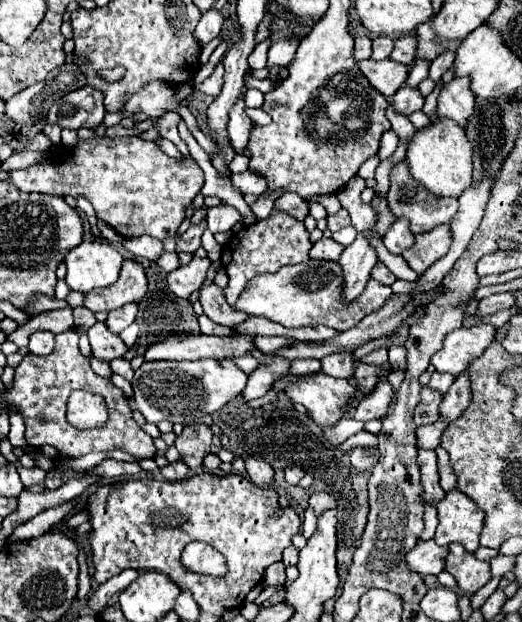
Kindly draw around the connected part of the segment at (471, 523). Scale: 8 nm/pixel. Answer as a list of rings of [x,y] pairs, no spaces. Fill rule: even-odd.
[[[451,490],[441,502],[437,502],[437,510],[439,526],[435,532],[435,542],[439,546],[459,542],[465,546],[467,552],[475,552],[479,548],[479,536],[485,518],[477,504],[463,492]]]

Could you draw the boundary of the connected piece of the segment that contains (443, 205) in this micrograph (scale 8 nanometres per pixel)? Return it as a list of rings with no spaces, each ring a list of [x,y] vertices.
[[[399,162],[391,172],[391,188],[387,192],[389,206],[397,218],[407,218],[413,234],[429,232],[439,224],[449,224],[457,214],[457,200],[425,200],[425,188],[413,180],[407,162]]]

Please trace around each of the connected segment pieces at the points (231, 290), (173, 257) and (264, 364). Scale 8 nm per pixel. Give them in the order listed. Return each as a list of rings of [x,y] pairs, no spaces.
[[[273,210],[269,218],[257,222],[253,226],[245,226],[241,232],[237,232],[231,238],[229,244],[223,246],[223,254],[221,254],[221,264],[229,274],[229,284],[225,288],[225,298],[227,298],[229,306],[235,308],[239,294],[243,292],[245,284],[253,276],[263,274],[263,272],[277,272],[285,264],[307,262],[309,250],[311,250],[311,240],[309,240],[309,232],[305,230],[303,222],[293,220],[291,216],[285,216],[285,212]]]
[[[165,252],[165,254],[161,254],[161,260],[157,260],[157,264],[159,264],[165,272],[173,272],[173,270],[177,270],[177,266],[179,266],[179,258],[177,258],[177,254]]]
[[[253,350],[251,355],[257,358],[259,366],[249,376],[249,382],[243,390],[243,400],[245,402],[249,402],[253,398],[259,398],[259,396],[265,396],[267,390],[271,388],[271,384],[275,382],[275,378],[285,376],[289,372],[289,366],[291,366],[291,360],[287,360],[287,358],[279,360],[279,356],[277,358],[271,356],[271,360],[269,360],[269,354],[263,354],[259,350]]]

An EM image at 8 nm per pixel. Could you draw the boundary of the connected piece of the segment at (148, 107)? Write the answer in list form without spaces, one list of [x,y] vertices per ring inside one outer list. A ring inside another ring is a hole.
[[[151,82],[141,92],[134,94],[125,106],[125,114],[145,112],[150,118],[163,116],[170,111],[181,114],[187,128],[191,130],[191,134],[195,136],[195,140],[199,142],[199,146],[205,152],[213,152],[211,138],[197,128],[195,116],[191,114],[191,110],[187,110],[187,106],[181,106],[179,100],[175,100],[175,88],[173,86],[163,84],[163,82]]]

